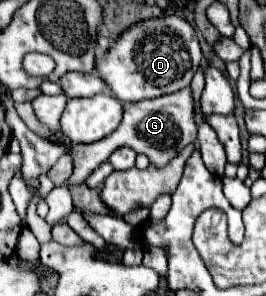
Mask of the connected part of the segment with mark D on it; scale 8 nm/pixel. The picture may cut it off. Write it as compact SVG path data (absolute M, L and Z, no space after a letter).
M182 17L148 19L128 29L104 59L96 61L96 73L108 83L120 101L144 101L188 87L200 63L200 45L194 29Z

